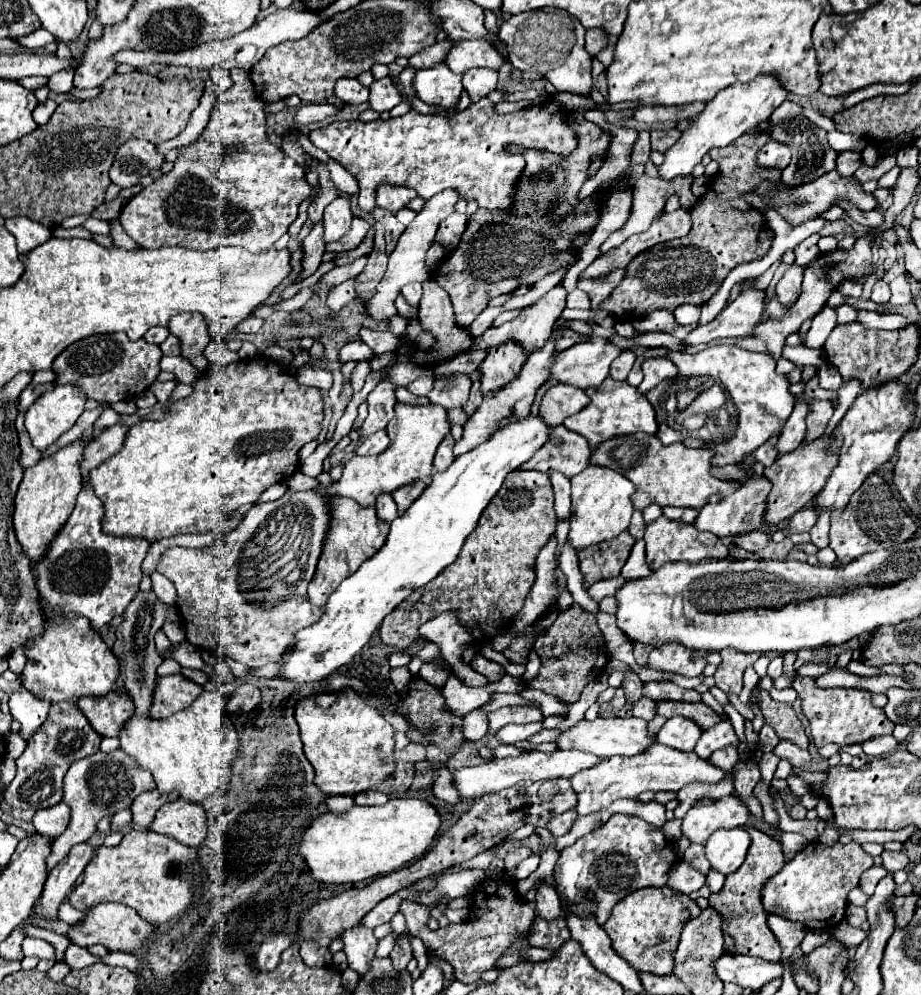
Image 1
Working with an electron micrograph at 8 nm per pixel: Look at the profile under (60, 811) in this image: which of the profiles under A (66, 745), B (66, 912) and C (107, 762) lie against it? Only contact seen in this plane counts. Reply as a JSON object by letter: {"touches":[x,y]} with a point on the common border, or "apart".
{"A":{"touches":[48,807]},"B":"apart","C":{"touches":[69,818]}}

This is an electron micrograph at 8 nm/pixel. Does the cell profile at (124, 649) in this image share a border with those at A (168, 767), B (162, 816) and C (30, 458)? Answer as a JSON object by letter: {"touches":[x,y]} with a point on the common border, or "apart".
{"A":{"touches":[141,716]},"B":"apart","C":"apart"}

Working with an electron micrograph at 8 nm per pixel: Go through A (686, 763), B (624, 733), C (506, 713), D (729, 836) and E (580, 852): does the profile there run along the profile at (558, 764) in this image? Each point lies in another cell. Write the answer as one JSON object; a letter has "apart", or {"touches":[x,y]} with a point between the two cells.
{"A":{"touches":[586,768]},"B":{"touches":[580,750]},"C":"apart","D":"apart","E":"apart"}

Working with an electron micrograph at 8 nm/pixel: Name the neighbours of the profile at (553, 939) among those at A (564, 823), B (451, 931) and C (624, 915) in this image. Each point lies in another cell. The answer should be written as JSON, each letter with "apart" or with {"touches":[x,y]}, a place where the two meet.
{"A":"apart","B":{"touches":[530,926]},"C":"apart"}

